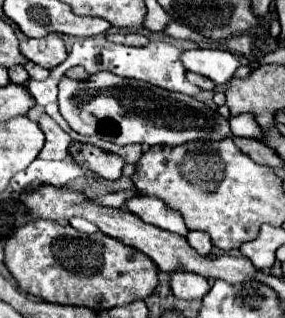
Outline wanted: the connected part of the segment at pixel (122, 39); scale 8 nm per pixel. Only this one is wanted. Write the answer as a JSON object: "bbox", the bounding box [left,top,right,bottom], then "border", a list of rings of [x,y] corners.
{"bbox":[107,33,149,47],"border":[[[109,33],[107,39],[111,39],[113,43],[119,43],[119,45],[131,45],[131,47],[145,47],[149,43],[149,39],[143,35],[143,33]]]}

